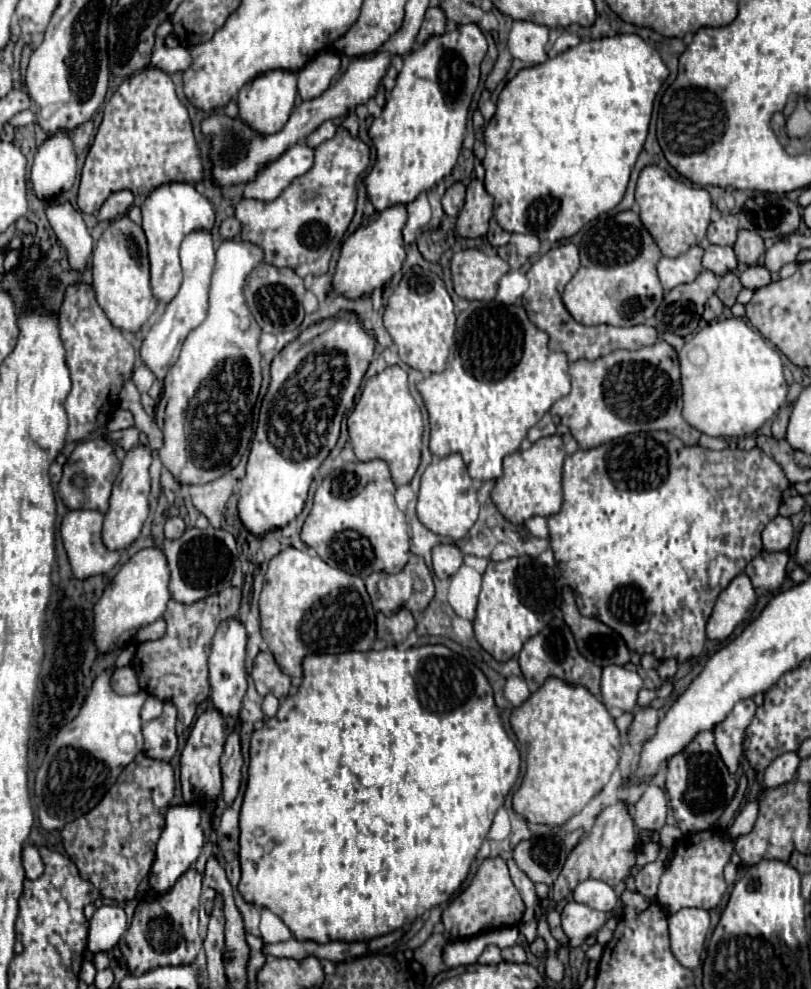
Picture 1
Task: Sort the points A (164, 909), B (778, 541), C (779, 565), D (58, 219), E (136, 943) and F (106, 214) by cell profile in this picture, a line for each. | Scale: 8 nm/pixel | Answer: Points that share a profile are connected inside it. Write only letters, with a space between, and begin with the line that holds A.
A E
B
C
D
F

